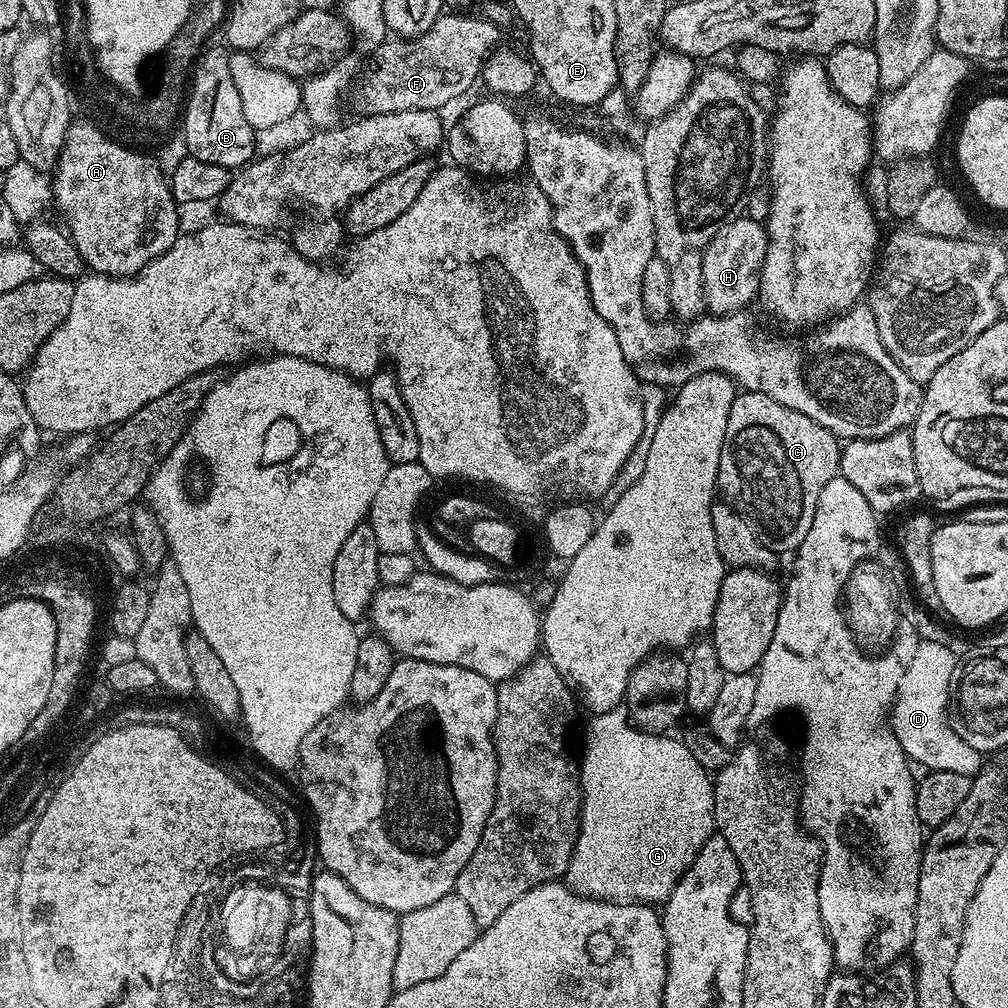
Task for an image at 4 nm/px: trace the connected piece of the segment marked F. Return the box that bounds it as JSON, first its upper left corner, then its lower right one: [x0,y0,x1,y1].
[357,14,501,114]

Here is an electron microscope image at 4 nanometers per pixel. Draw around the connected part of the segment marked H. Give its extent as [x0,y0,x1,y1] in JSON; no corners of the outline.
[702,218,768,314]

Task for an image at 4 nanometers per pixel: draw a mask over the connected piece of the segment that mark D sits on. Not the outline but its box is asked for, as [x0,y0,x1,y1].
[890,639,982,776]

